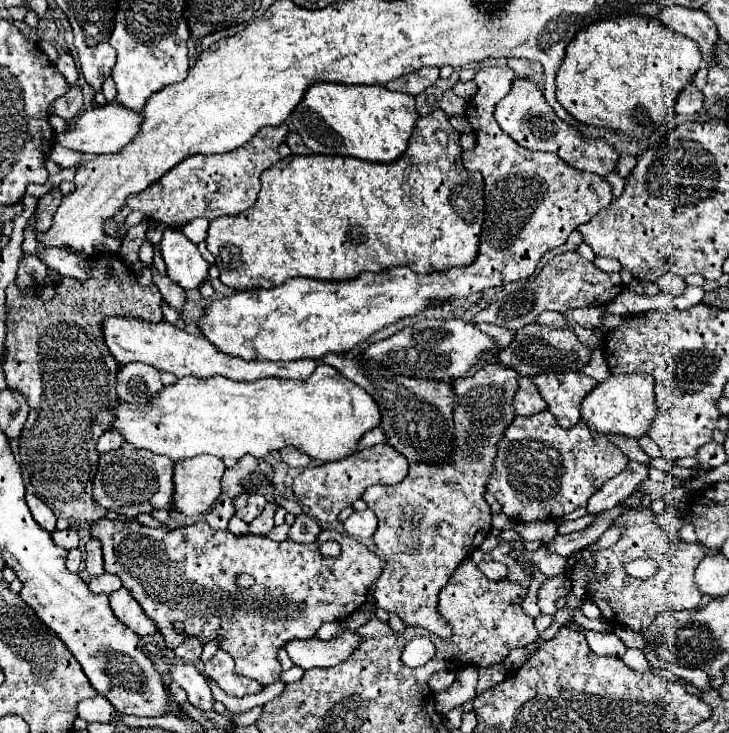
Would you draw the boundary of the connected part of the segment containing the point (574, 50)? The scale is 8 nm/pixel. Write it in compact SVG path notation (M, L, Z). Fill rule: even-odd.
M618 16L600 20L580 30L566 46L564 60L556 72L556 98L576 120L596 126L618 128L634 140L648 138L654 128L674 116L674 102L696 70L704 64L698 44L678 32L664 28L662 20L648 16Z

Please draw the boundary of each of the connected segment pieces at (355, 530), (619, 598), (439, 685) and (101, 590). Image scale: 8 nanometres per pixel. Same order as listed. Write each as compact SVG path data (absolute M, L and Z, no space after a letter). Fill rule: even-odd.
M370 508L362 510L362 512L354 512L346 522L344 522L344 530L358 538L358 540L366 540L376 532L376 516Z
M650 508L626 510L624 516L620 516L612 522L612 526L622 528L620 540L610 548L592 552L594 564L590 568L588 584L586 584L586 600L600 608L604 620L608 620L610 624L624 624L634 632L642 632L662 612L698 608L698 604L702 600L702 592L698 590L698 586L694 582L694 568L698 566L698 562L704 554L700 544L680 540L678 532L672 536L668 532L664 532L656 524L654 512ZM636 558L656 560L658 562L656 576L646 578L646 580L628 576L624 572L624 564L628 564Z
M440 670L440 672L434 672L428 680L428 686L432 692L444 692L452 686L452 682L456 680L456 672L454 670Z
M102 574L102 576L96 576L88 582L90 590L96 592L96 594L110 594L114 590L118 590L122 586L122 580L114 574Z

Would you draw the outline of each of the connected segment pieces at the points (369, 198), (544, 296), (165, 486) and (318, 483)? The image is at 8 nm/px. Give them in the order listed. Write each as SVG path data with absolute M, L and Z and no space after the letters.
M436 108L428 116L418 118L414 132L410 136L406 152L390 162L390 164L374 164L374 162L362 162L350 156L322 156L322 154L308 154L308 156L288 156L278 160L272 168L264 170L262 176L262 188L258 194L258 200L252 208L246 212L240 212L240 216L220 216L210 222L208 228L208 250L214 254L220 280L236 290L252 290L252 288L270 288L278 286L290 278L304 276L304 278L316 278L316 280L350 280L358 276L360 272L380 272L384 268L392 266L408 266L414 272L442 272L452 266L466 266L474 260L478 252L478 240L480 230L484 222L484 178L480 172L468 174L462 164L462 146L460 146L460 132L450 124L444 110Z
M564 252L564 254L554 256L536 276L532 276L524 284L524 288L516 290L516 296L510 302L506 300L506 302L494 302L486 306L472 318L472 324L488 322L488 324L498 324L502 328L518 330L526 324L532 324L542 310L564 312L570 308L606 306L622 290L624 290L624 284L620 280L620 274L616 272L606 274L598 270L592 262L582 258L578 252Z
M122 444L118 450L112 450L104 456L100 456L98 472L94 476L94 490L92 498L96 504L106 508L108 512L114 512L126 520L136 520L140 514L152 514L152 510L174 510L174 462L166 456L156 456L146 450L136 450L130 444Z
M376 444L352 456L336 462L322 464L318 468L306 468L292 482L294 494L302 506L306 506L318 522L334 522L342 508L350 506L362 496L362 492L372 484L398 484L408 474L408 460L394 452L388 444Z

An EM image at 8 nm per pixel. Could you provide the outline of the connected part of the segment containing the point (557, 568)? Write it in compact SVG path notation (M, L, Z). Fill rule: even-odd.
M544 548L526 550L524 558L528 558L530 562L534 562L548 578L564 574L564 570L566 570L566 558L558 556L558 554L548 554Z

